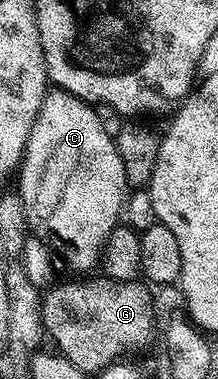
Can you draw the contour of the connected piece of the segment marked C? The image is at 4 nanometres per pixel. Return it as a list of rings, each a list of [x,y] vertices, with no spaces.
[[[50,88],[31,127],[19,172],[19,192],[30,230],[60,256],[62,253],[67,264],[77,269],[89,269],[92,265],[94,268],[101,260],[101,248],[105,246],[107,235],[111,235],[119,223],[120,217],[117,216],[121,213],[127,190],[123,159],[119,159],[117,142],[107,135],[107,131],[103,131],[96,108],[90,102],[66,93],[64,89]]]

